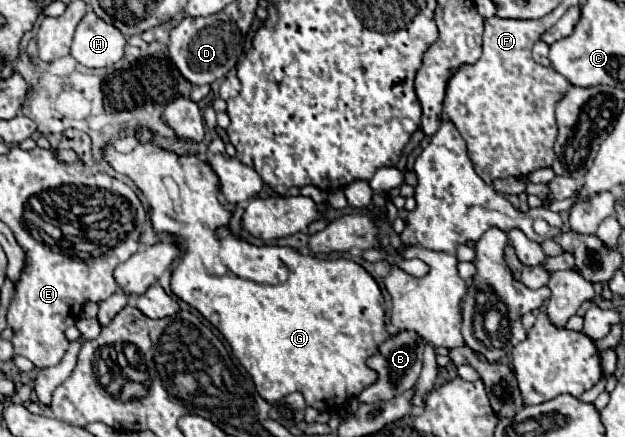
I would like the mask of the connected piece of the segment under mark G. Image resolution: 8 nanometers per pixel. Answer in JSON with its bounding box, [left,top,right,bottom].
[102,128,388,412]

